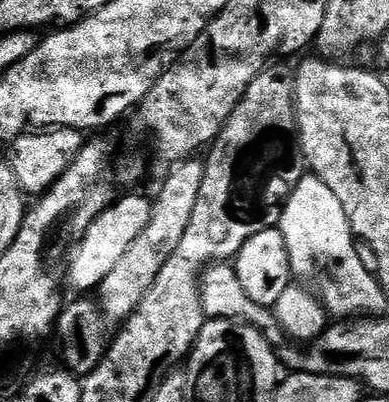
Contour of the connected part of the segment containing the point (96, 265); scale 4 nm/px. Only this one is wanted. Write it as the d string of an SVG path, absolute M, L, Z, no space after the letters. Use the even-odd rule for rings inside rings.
M127 194L116 197L105 212L101 212L89 224L89 228L82 238L75 243L69 257L65 262L65 278L71 281L71 286L75 292L95 292L103 285L105 276L117 268L117 263L121 261L121 256L129 252L133 240L145 232L145 224L149 224L153 209L152 199L142 198L139 194ZM67 270L67 274L66 274ZM91 290L91 291L87 291Z

